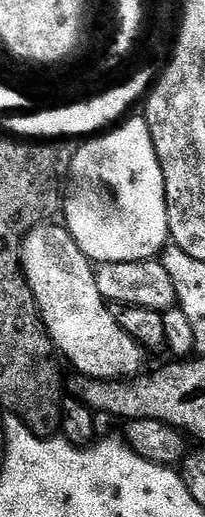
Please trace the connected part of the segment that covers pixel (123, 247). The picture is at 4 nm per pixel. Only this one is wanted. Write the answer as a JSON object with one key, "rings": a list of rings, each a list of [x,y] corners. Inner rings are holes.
{"rings":[[[127,117],[123,121],[121,129],[107,129],[89,140],[83,141],[83,146],[79,150],[71,151],[69,155],[72,160],[73,181],[71,190],[64,194],[64,215],[66,214],[65,225],[68,227],[71,236],[78,241],[80,248],[90,258],[90,261],[102,265],[104,263],[134,263],[148,262],[157,259],[162,251],[166,249],[171,241],[170,225],[168,224],[168,204],[166,203],[166,179],[162,171],[162,165],[158,159],[158,150],[155,146],[155,134],[150,130],[149,121],[145,117]]]}

